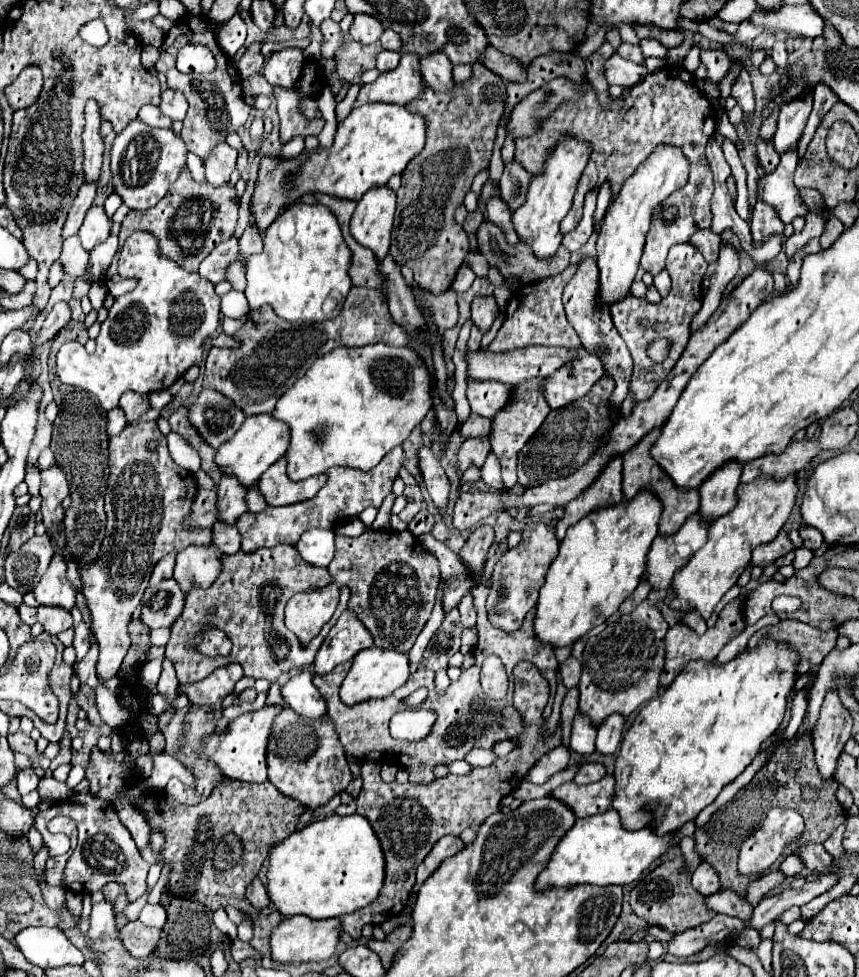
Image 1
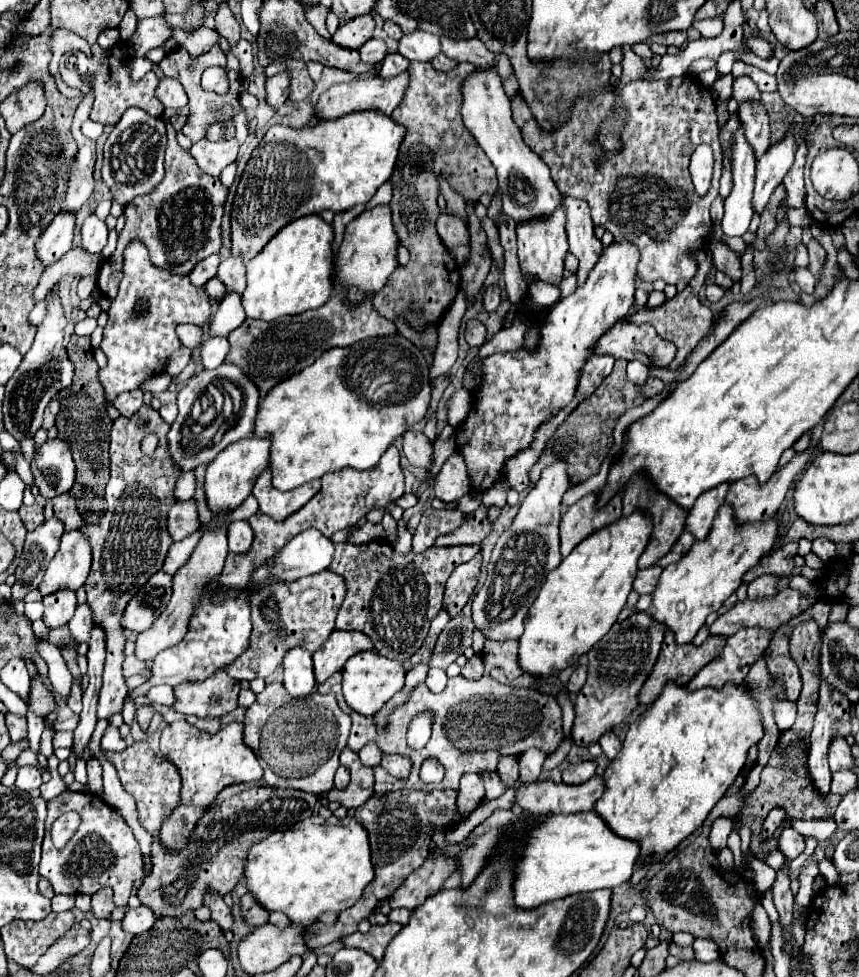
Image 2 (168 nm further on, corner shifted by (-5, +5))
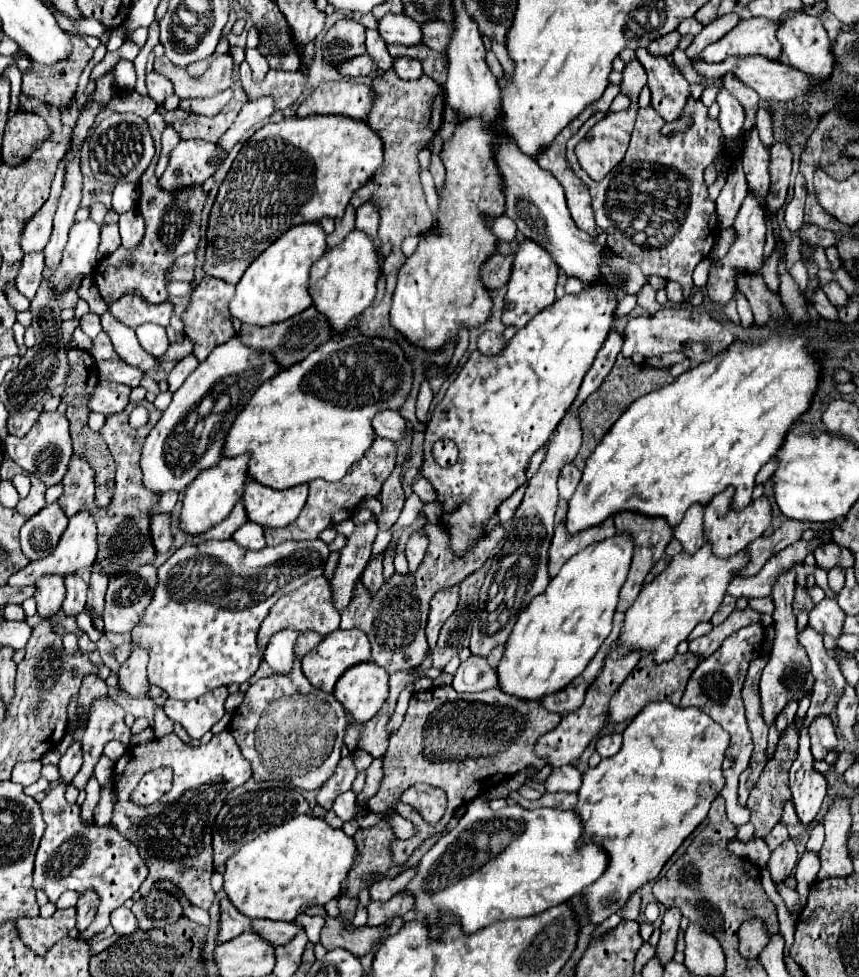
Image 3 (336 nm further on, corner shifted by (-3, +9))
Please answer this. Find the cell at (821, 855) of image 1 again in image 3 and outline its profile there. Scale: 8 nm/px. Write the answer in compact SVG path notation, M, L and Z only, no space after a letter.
M777 824L777 828L773 828L771 830L771 834L765 838L765 842L767 842L767 846L771 848L771 850L775 850L779 844L783 844L785 840L789 840L789 832L787 832L787 826L785 824Z

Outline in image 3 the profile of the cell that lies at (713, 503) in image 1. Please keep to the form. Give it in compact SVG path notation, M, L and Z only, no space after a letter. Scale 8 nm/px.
M693 504L687 512L683 522L675 528L675 538L681 542L685 552L697 552L705 544L705 534L703 534L703 514L705 506L703 504Z

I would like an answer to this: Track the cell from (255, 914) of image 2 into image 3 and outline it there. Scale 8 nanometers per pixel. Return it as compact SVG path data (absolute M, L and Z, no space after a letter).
M223 898L221 900L221 932L219 932L219 942L227 942L235 936L239 936L245 930L251 930L251 918L245 916L243 912L237 912L237 908L233 908L233 904Z

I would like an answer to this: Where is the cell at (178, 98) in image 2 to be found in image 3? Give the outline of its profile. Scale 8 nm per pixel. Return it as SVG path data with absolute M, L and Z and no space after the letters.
M149 72L147 74L147 92L161 106L165 102L165 98L173 94L173 84L169 84L169 78L165 78L157 72Z

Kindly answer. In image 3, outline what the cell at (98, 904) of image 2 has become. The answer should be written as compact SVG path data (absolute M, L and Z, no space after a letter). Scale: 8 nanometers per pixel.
M85 892L81 894L77 902L77 930L83 932L97 914L97 892Z

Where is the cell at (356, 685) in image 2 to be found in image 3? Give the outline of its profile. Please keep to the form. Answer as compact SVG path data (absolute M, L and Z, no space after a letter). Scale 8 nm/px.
M373 662L357 664L343 672L333 694L353 714L355 722L367 722L389 696L389 674Z

